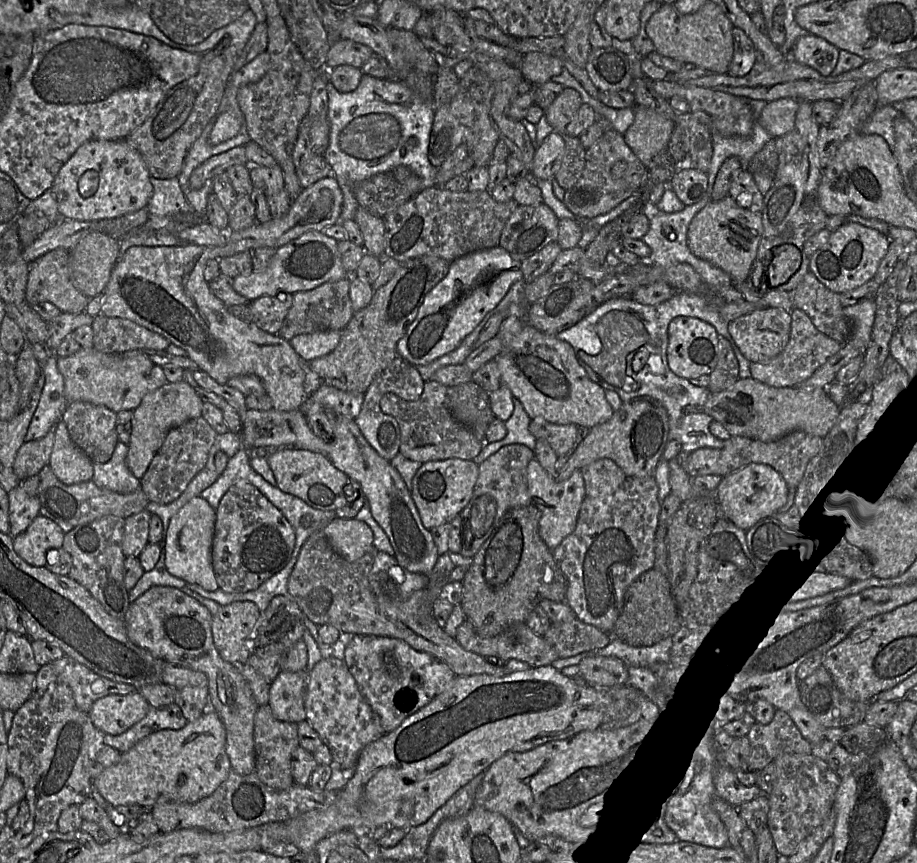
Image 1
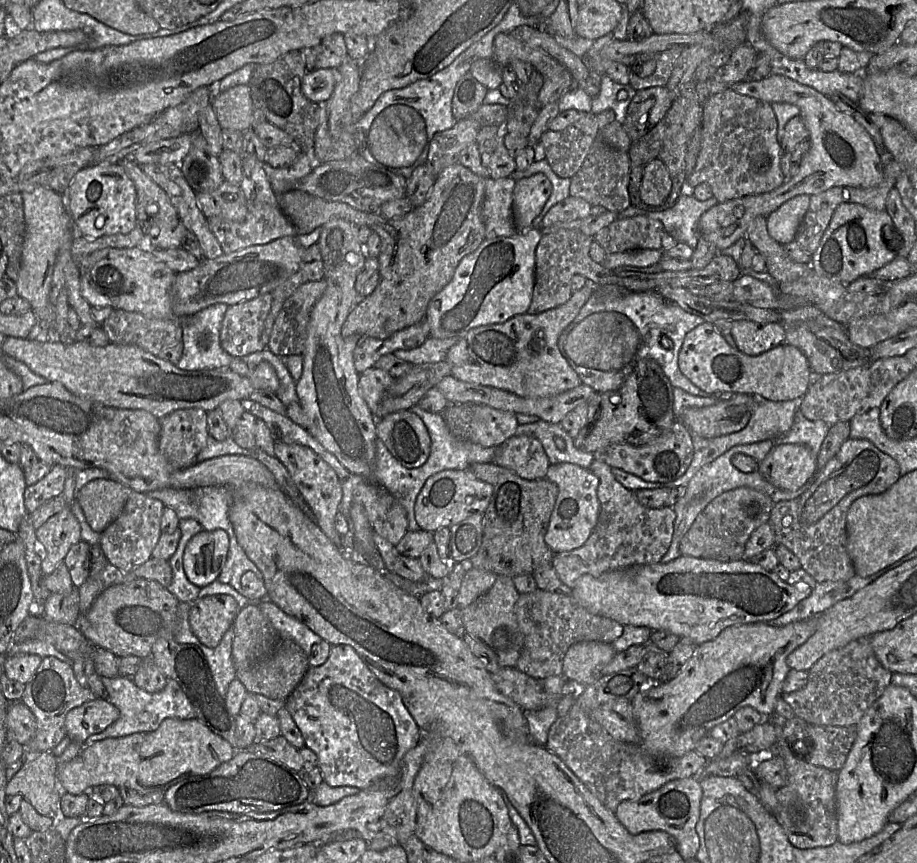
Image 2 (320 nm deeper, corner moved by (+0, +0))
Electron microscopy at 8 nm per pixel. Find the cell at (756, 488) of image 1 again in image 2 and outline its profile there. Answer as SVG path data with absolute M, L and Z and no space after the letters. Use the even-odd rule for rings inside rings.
M775 444L758 470L775 487L795 491L816 476L817 455L806 445Z

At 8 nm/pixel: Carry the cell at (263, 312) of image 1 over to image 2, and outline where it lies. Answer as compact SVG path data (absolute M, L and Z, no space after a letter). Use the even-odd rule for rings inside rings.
M267 293L228 306L220 330L220 344L224 351L233 358L241 358L266 349L261 333L272 301L272 293Z

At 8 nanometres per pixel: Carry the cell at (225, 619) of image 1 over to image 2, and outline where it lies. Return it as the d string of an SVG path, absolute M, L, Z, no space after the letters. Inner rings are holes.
M227 594L196 599L190 606L189 625L202 644L215 648L234 624L239 610L238 602Z

